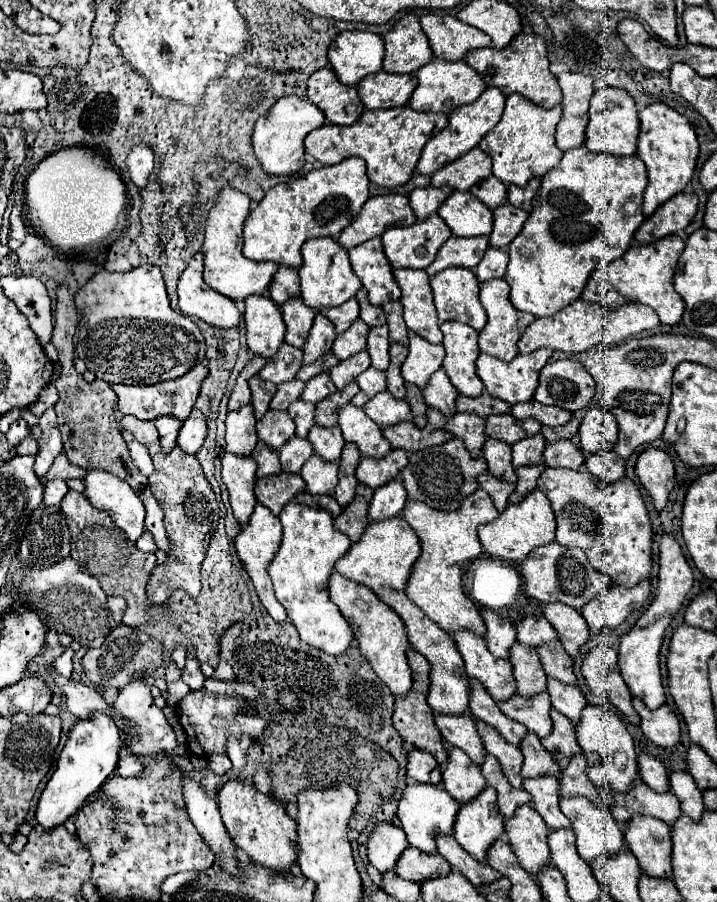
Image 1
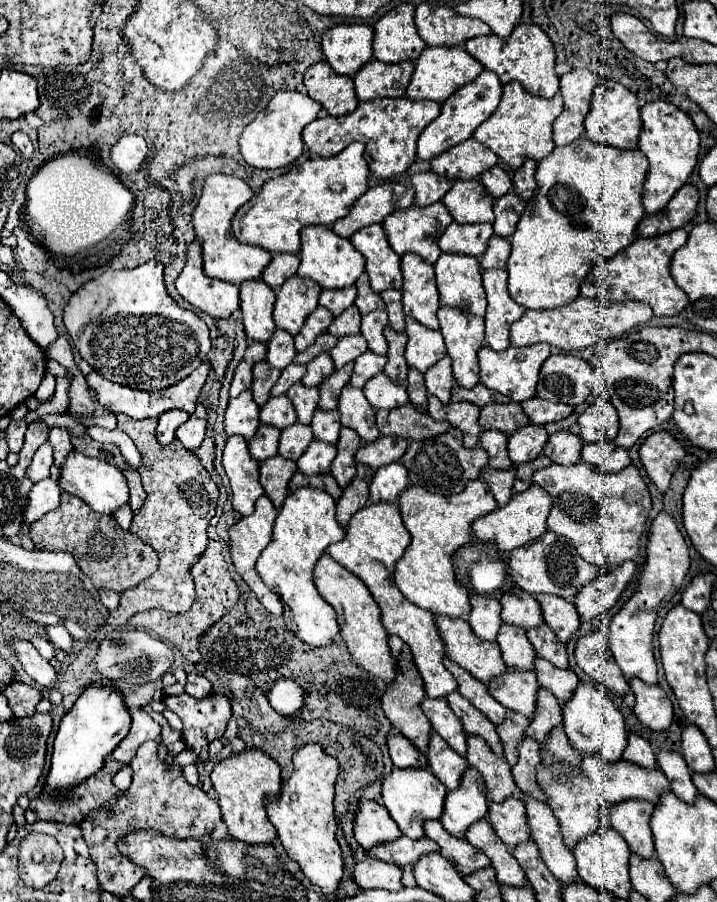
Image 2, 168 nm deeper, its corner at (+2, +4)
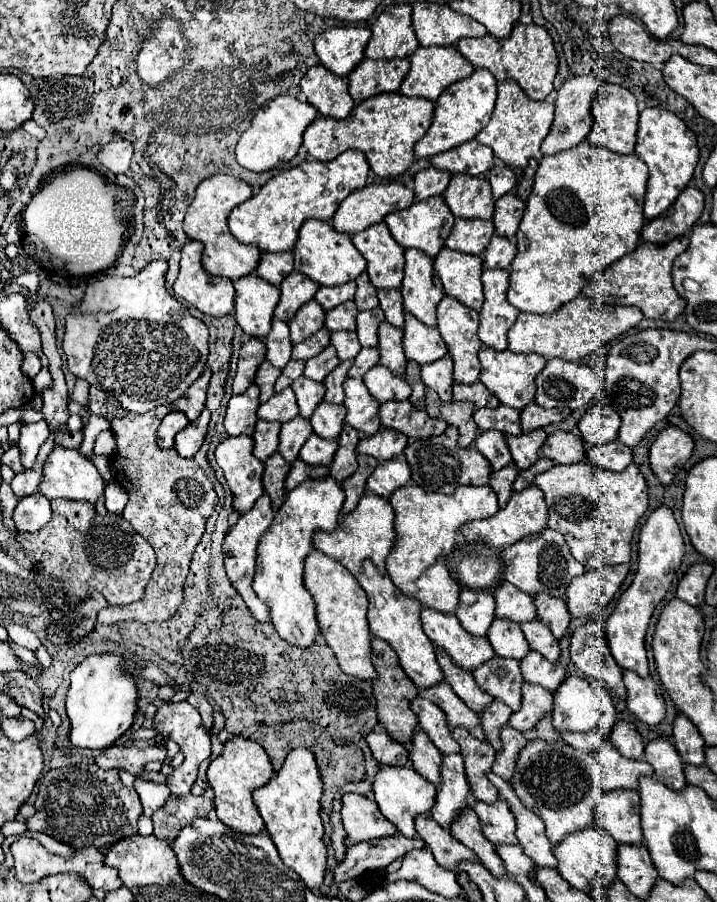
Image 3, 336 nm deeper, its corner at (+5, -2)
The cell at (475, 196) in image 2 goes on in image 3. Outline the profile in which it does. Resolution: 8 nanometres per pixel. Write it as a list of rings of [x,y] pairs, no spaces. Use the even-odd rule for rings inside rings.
[[[453,174],[445,190],[445,202],[457,218],[493,218],[493,194],[487,178]]]

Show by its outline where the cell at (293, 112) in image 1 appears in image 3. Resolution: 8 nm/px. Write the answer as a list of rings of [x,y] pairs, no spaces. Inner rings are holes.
[[[277,96],[269,100],[265,106],[261,106],[255,112],[251,126],[239,138],[237,150],[235,150],[237,162],[251,172],[265,172],[283,162],[289,162],[301,146],[303,130],[315,120],[315,116],[317,116],[317,110],[295,96]]]

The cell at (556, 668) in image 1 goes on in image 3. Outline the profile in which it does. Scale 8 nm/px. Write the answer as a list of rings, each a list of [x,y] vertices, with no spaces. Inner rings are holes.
[[[531,620],[531,622],[521,624],[521,630],[523,630],[523,634],[533,650],[541,652],[549,662],[557,662],[559,644],[553,638],[551,630],[547,630],[547,626],[543,626],[539,620]]]

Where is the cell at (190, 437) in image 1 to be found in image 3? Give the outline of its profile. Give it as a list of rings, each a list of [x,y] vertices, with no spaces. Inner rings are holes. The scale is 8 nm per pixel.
[[[205,408],[201,412],[201,416],[191,422],[185,430],[181,430],[175,436],[175,450],[179,452],[179,456],[183,458],[193,458],[197,454],[197,450],[201,448],[205,436],[207,436],[207,428],[209,428],[209,410]]]

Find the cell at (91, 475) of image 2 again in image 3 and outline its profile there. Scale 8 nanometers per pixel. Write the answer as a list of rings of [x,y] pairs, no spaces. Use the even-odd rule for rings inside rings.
[[[55,446],[43,466],[43,482],[39,484],[39,492],[49,500],[67,498],[67,500],[87,500],[95,504],[97,498],[105,492],[105,480],[93,466],[93,462],[89,462],[83,454],[79,454],[79,450]]]

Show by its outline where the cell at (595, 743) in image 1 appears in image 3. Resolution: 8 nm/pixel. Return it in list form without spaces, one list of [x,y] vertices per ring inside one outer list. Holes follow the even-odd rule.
[[[567,676],[563,684],[555,690],[555,702],[553,702],[553,726],[563,732],[587,732],[587,730],[597,730],[601,736],[607,736],[611,726],[613,726],[613,702],[611,696],[605,688],[591,686],[585,678],[581,676]],[[607,716],[607,718],[603,718]]]

